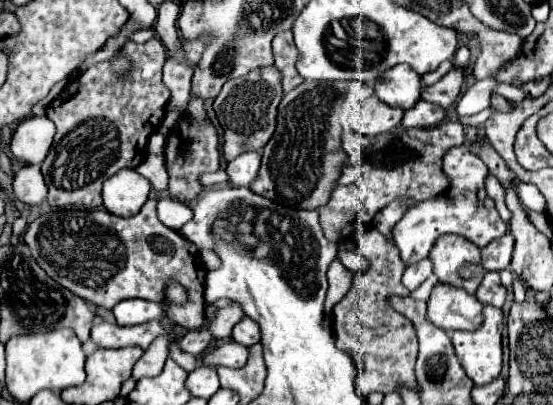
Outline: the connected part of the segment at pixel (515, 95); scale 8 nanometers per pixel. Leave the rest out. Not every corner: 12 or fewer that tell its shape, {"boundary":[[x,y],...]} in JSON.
{"boundary":[[500,84],[494,92],[508,100],[524,100],[522,88]]}

